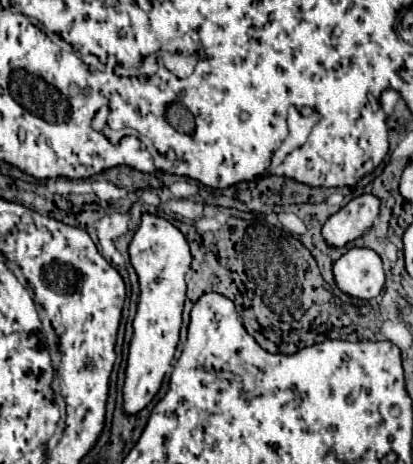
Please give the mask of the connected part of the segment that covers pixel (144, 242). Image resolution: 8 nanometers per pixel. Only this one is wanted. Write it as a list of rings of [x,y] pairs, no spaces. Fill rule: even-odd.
[[[143,215],[141,225],[129,245],[131,265],[135,267],[141,283],[141,297],[133,321],[133,339],[129,347],[129,361],[125,371],[123,407],[127,413],[141,411],[159,391],[161,381],[171,367],[181,329],[181,315],[185,303],[185,275],[191,265],[189,245],[183,233],[167,219]]]

